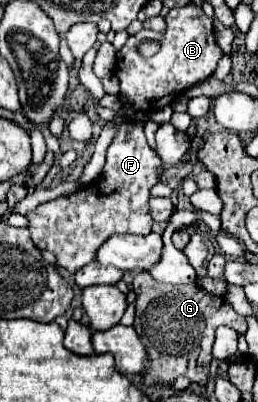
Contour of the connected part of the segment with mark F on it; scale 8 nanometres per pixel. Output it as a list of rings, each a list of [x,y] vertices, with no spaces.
[[[126,120],[118,124],[118,132],[106,150],[106,166],[98,182],[50,202],[40,204],[26,214],[32,242],[40,250],[50,250],[62,268],[76,272],[96,260],[96,250],[114,232],[150,234],[152,218],[148,212],[150,188],[162,174],[162,160],[148,146],[142,124]]]

